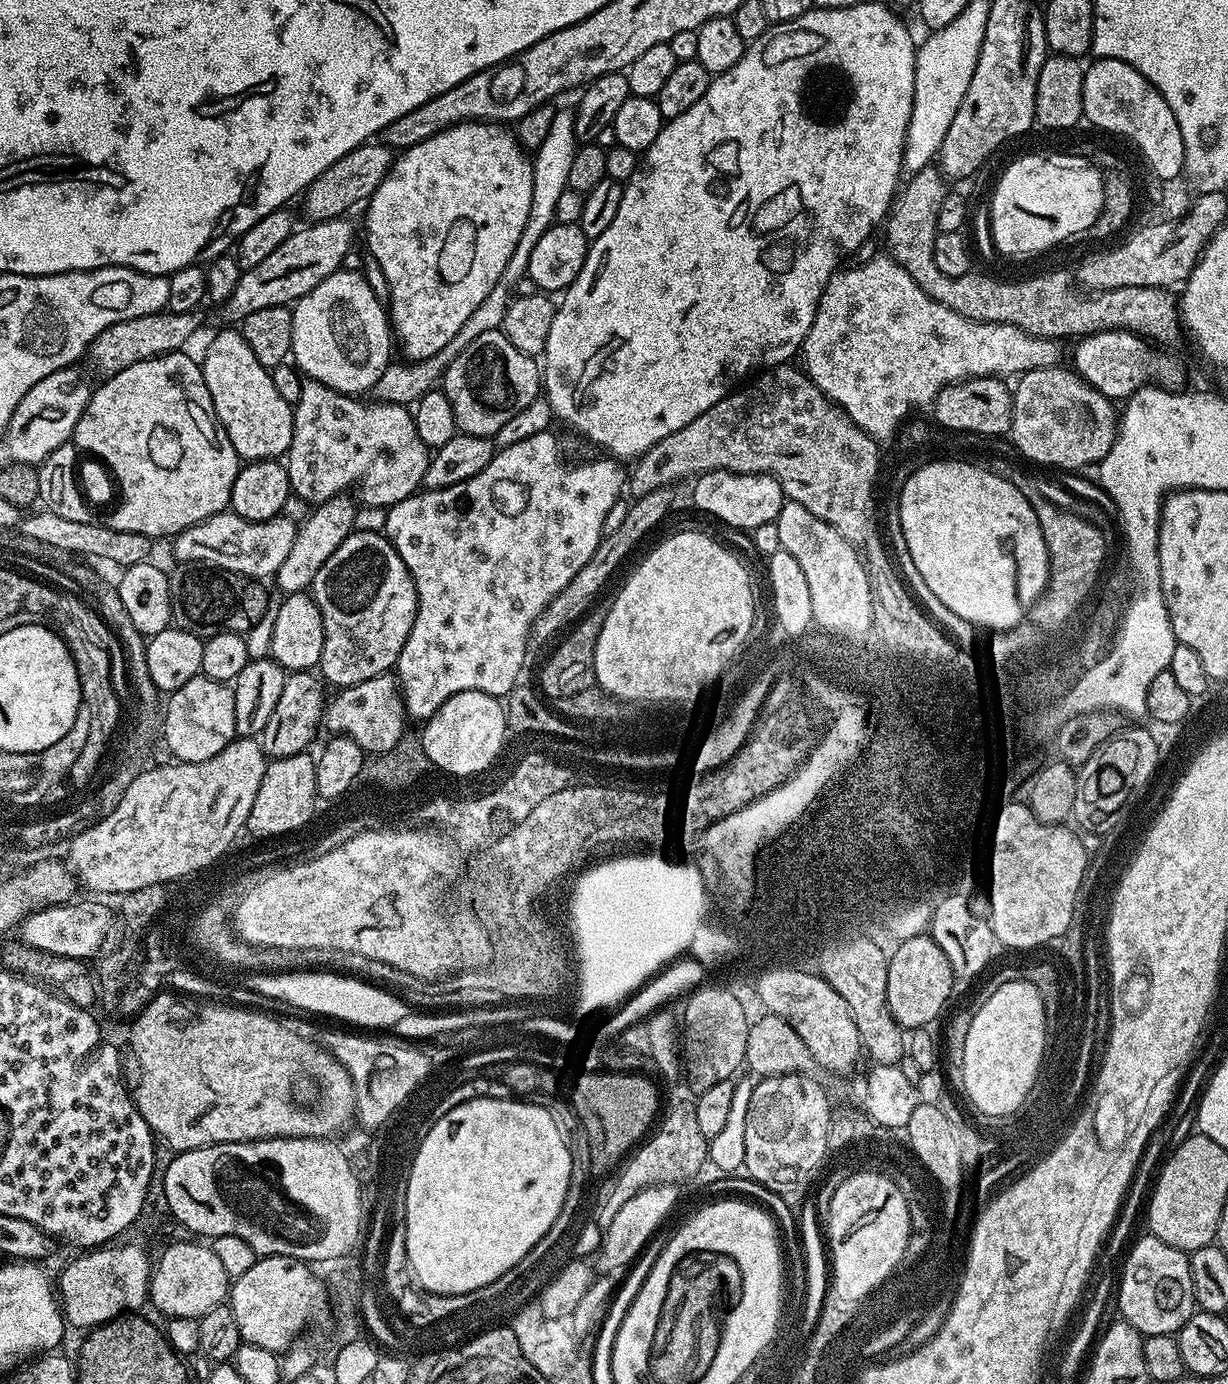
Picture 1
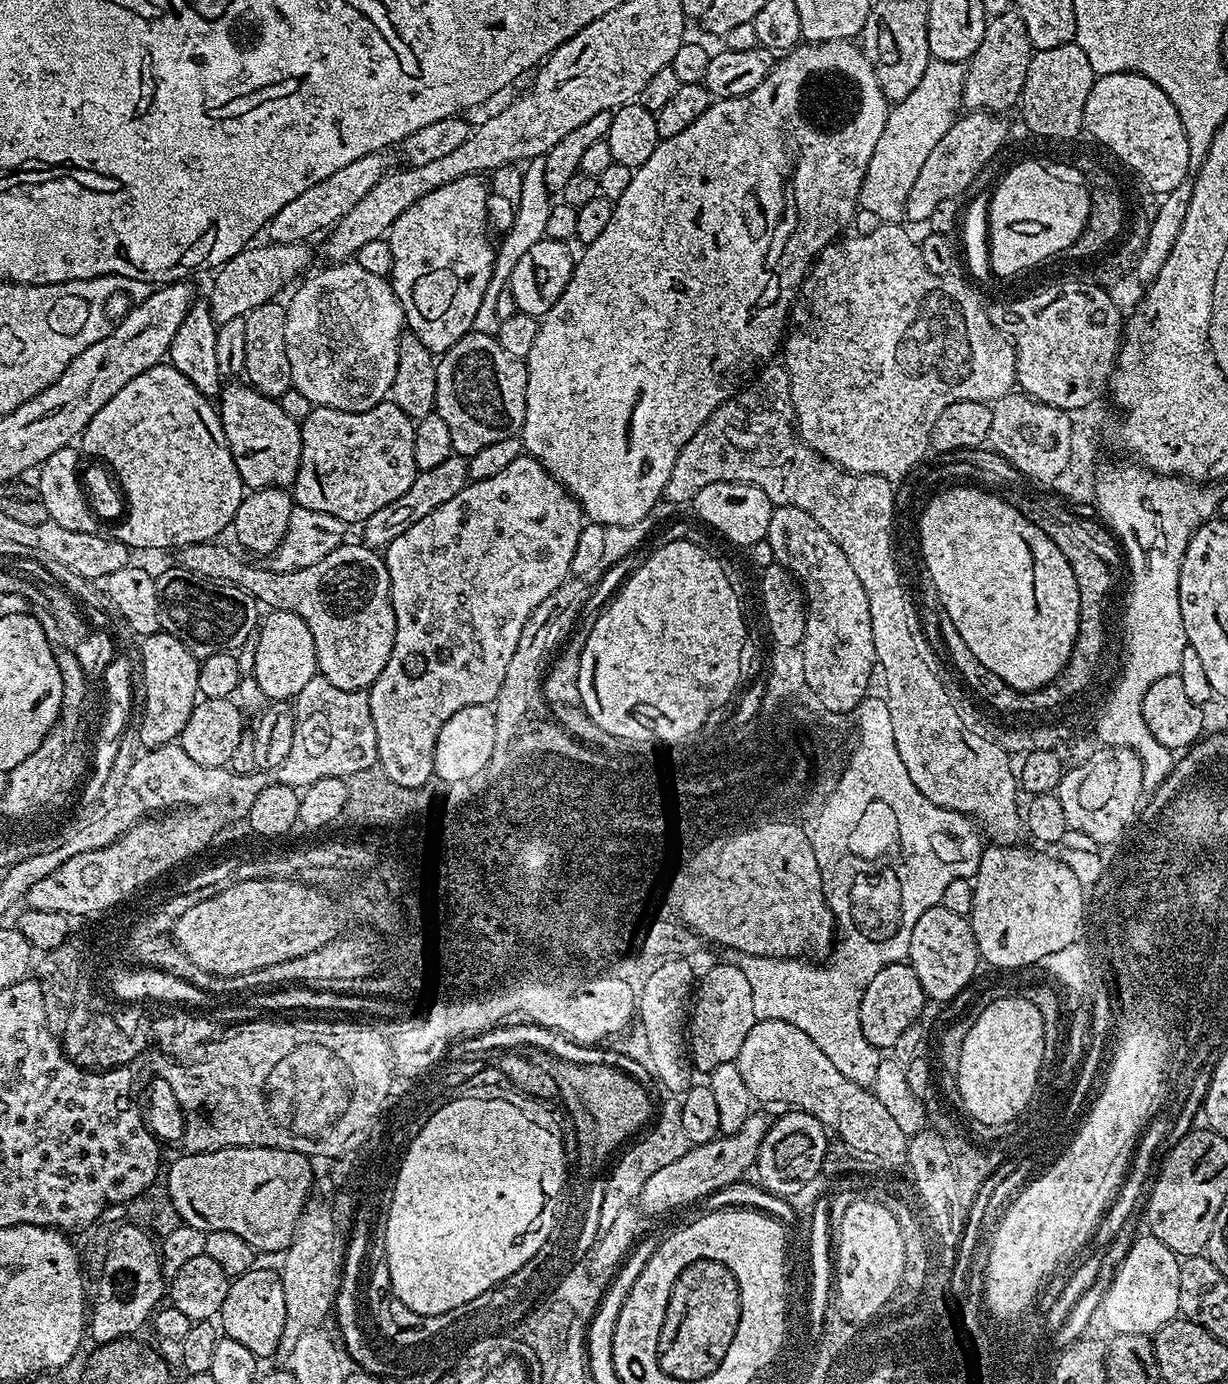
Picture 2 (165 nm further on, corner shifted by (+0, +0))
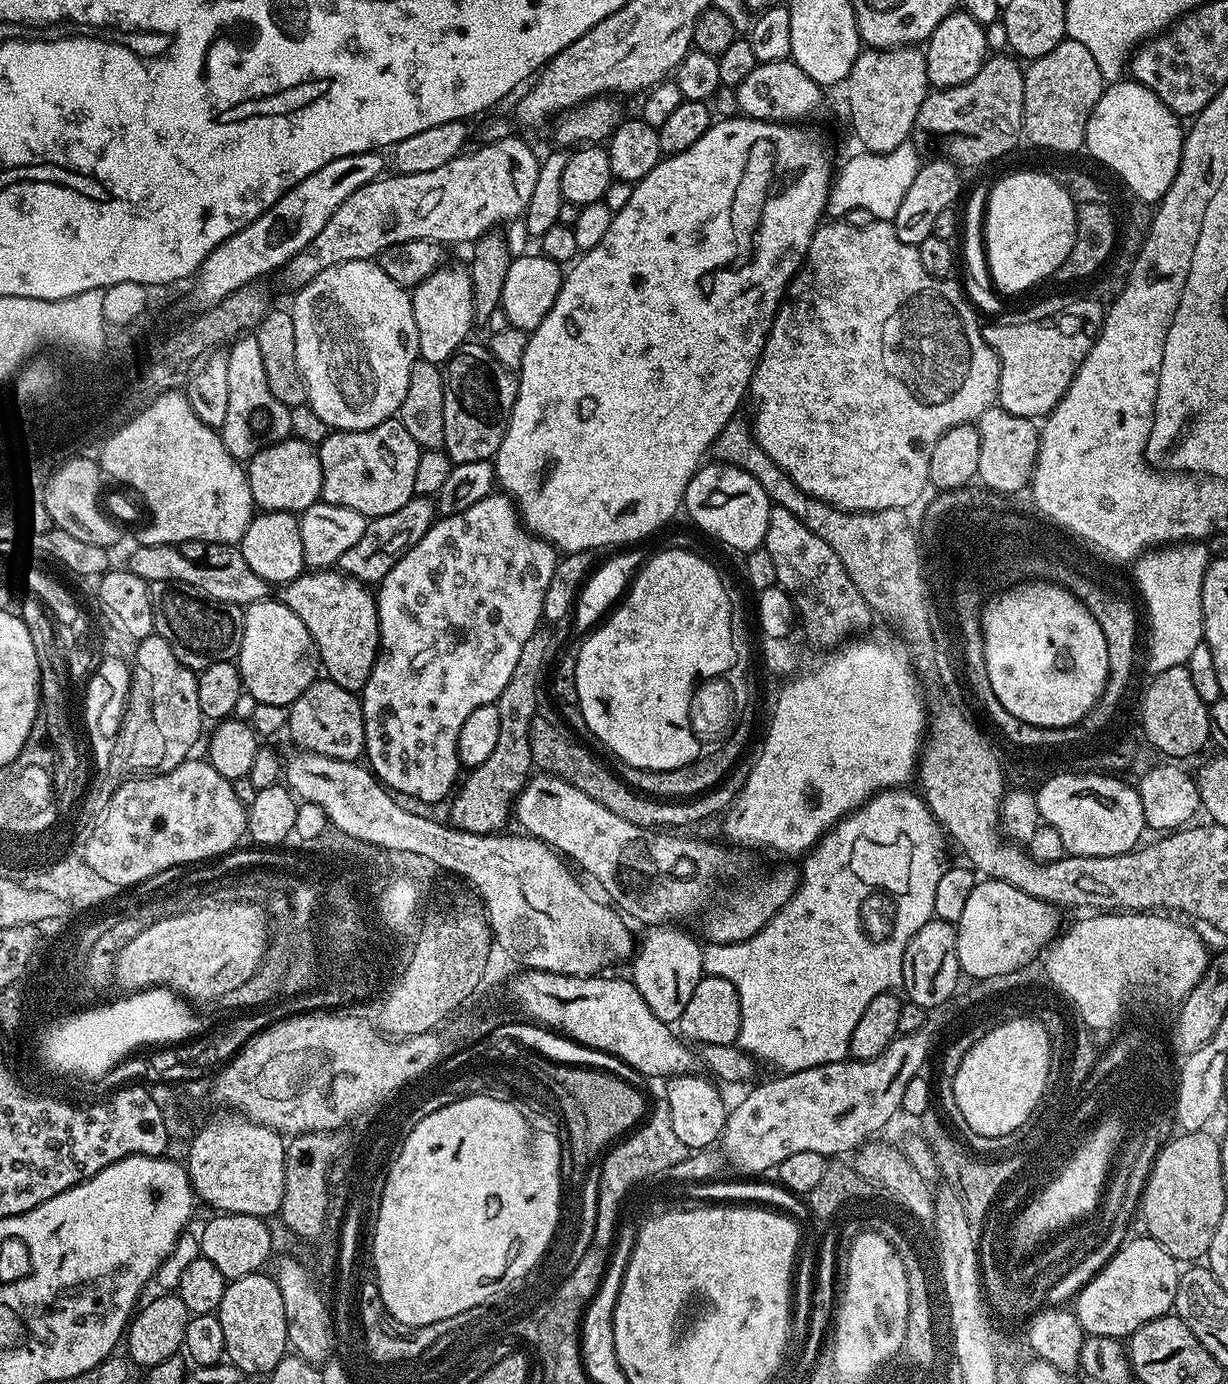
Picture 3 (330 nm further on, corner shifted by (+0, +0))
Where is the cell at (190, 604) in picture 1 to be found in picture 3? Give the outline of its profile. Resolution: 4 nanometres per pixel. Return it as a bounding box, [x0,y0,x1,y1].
[148,580,244,674]

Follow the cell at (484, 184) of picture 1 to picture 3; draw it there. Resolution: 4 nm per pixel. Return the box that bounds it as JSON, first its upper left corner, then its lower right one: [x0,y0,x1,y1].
[410,266,474,365]

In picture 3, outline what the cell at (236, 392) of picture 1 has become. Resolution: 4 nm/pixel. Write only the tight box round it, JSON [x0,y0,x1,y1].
[246,438,322,512]

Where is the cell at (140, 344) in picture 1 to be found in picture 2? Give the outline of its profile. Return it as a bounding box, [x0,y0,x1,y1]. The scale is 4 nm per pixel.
[206,243,312,326]

